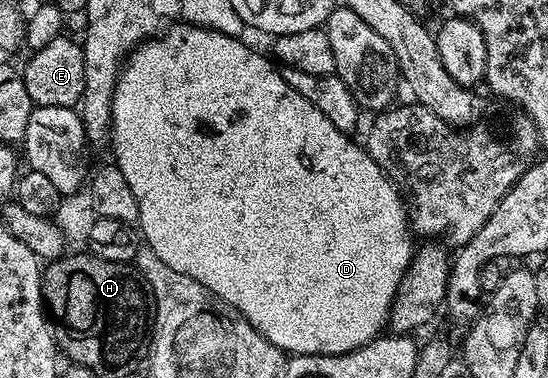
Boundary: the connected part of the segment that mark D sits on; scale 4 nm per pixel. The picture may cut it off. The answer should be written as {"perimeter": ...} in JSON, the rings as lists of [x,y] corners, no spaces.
{"perimeter":[[[175,23],[165,33],[151,40],[143,41],[137,49],[133,50],[129,54],[128,60],[123,64],[122,72],[118,74],[118,82],[112,95],[112,115],[110,116],[110,136],[108,141],[109,144],[114,144],[113,164],[117,165],[118,170],[123,173],[125,181],[128,182],[128,187],[132,187],[132,195],[136,195],[138,200],[138,219],[136,225],[137,228],[142,228],[142,237],[146,240],[143,241],[145,248],[152,250],[164,263],[168,263],[168,267],[172,267],[172,271],[180,271],[180,275],[188,275],[192,279],[196,279],[196,283],[211,289],[221,301],[226,301],[233,309],[237,309],[249,321],[253,329],[260,331],[260,335],[264,335],[277,349],[282,350],[283,354],[301,355],[312,353],[331,357],[337,353],[351,353],[353,349],[359,349],[360,346],[373,341],[375,337],[379,336],[387,328],[394,297],[398,293],[400,283],[404,279],[406,268],[410,266],[410,259],[414,255],[415,246],[413,244],[410,245],[412,226],[406,211],[406,202],[401,192],[390,182],[390,178],[387,177],[383,169],[376,163],[376,159],[372,159],[372,155],[366,152],[359,142],[357,145],[353,141],[355,139],[353,136],[341,133],[336,127],[332,127],[332,119],[328,119],[328,115],[324,115],[324,111],[320,111],[315,105],[308,103],[308,99],[304,99],[304,95],[300,95],[300,91],[293,89],[282,78],[282,69],[269,56],[266,58],[264,54],[257,53],[254,49],[249,49],[245,45],[246,43],[245,40],[229,37],[215,29],[204,29],[201,25]]]}

